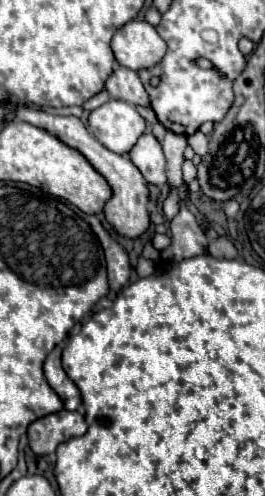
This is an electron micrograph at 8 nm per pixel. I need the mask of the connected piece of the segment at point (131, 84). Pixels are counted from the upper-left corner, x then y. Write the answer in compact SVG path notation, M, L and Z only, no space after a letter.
M116 66L110 78L106 80L106 88L112 98L126 100L130 104L140 104L140 106L150 106L150 98L138 78L138 74L130 68Z

